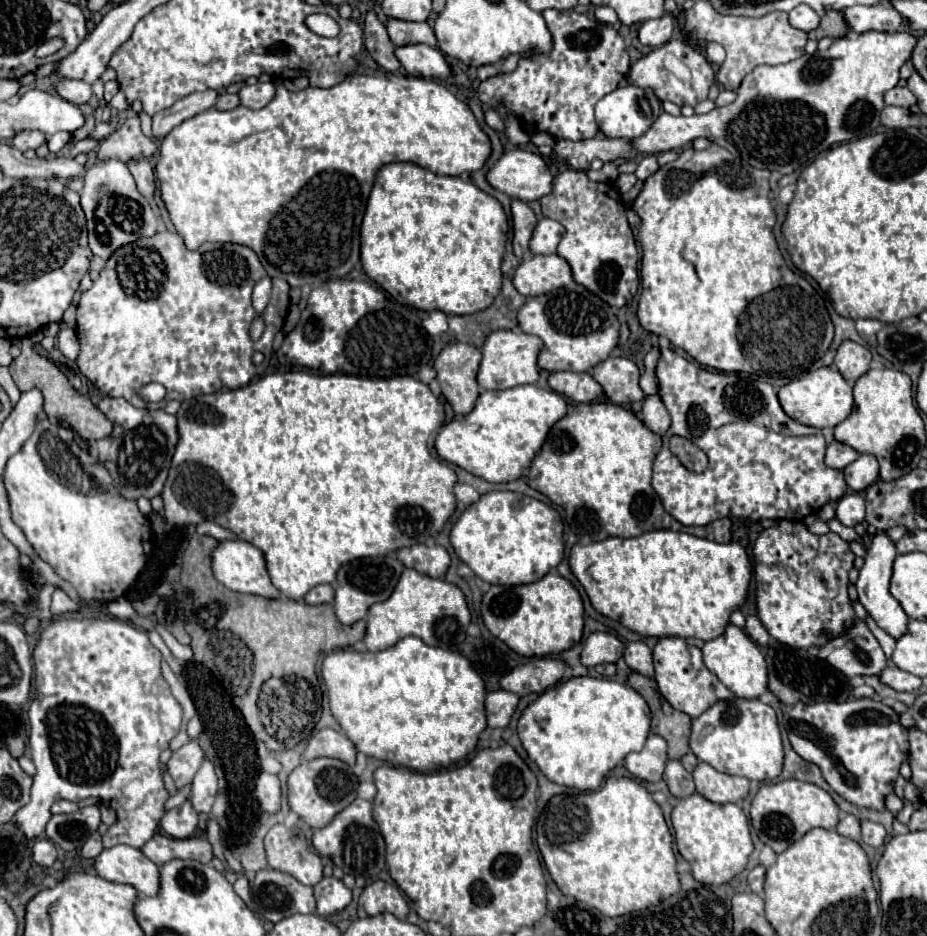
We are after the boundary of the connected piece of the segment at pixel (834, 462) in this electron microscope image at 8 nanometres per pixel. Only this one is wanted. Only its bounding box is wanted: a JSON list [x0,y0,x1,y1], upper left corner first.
[825,440,859,470]

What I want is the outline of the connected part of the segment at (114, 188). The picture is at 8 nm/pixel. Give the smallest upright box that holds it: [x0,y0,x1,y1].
[81,160,157,260]

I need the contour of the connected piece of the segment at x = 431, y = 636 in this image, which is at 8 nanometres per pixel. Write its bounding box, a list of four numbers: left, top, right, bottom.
[363,568,471,652]

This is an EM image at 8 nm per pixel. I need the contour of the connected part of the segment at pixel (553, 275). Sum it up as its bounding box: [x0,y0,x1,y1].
[513,254,573,296]

